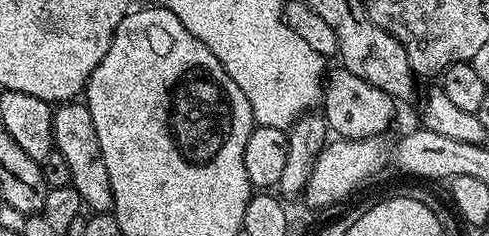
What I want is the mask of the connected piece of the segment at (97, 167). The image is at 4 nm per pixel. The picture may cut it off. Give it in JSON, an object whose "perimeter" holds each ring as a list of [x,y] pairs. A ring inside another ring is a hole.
{"perimeter":[[[62,103],[54,109],[54,148],[64,155],[68,171],[72,171],[72,185],[80,195],[83,206],[94,213],[108,213],[114,208],[112,179],[108,179],[108,167],[104,167],[104,155],[100,155],[100,139],[96,139],[96,127],[92,127],[92,115],[82,103]]]}

